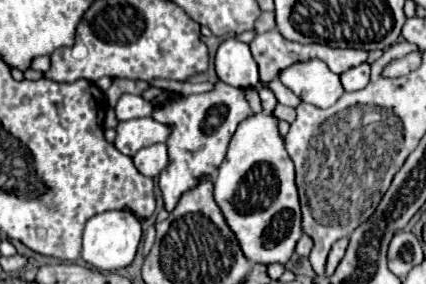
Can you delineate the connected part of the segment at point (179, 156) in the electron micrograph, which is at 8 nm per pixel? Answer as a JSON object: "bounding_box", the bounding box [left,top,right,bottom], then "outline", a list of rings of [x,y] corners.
{"bounding_box":[153,81,253,211],"outline":[[[221,81],[209,93],[187,95],[175,103],[165,103],[165,105],[155,107],[153,117],[157,121],[163,121],[173,127],[173,131],[167,139],[169,165],[159,175],[159,187],[163,191],[167,211],[175,209],[175,201],[179,201],[179,193],[183,193],[183,189],[191,189],[191,185],[195,185],[195,177],[199,177],[199,173],[213,175],[217,171],[217,167],[225,159],[227,145],[229,145],[237,125],[249,115],[253,115],[253,111],[249,107],[243,91],[237,87],[231,87],[227,83],[221,83]]]}

